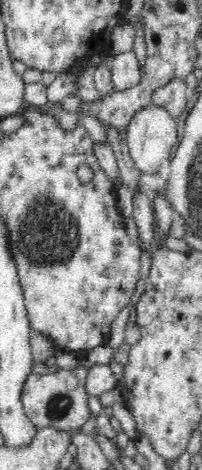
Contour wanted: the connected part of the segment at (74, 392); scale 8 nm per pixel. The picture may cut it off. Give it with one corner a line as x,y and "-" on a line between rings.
78,363
76,368
72,370
60,369
57,373
40,375
37,373
29,373
25,383
23,383
22,392
22,405
24,408
24,413
27,414
27,418
35,424
38,428
55,428
63,431
73,431
75,433
78,428
90,417
90,408
88,399
90,395
87,393
86,387
79,385
79,371
81,370
81,365

